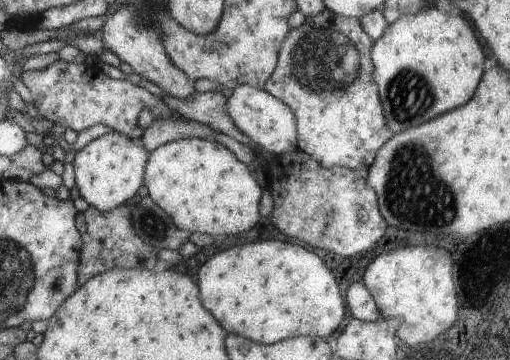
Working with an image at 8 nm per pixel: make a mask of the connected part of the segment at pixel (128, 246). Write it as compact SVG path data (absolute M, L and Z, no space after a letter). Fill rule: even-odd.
M121 205L111 211L97 210L89 206L83 213L78 213L77 225L83 239L82 260L79 261L78 269L79 286L115 268L153 271L158 261L158 250L145 244L139 235L135 235L131 225L131 206Z

